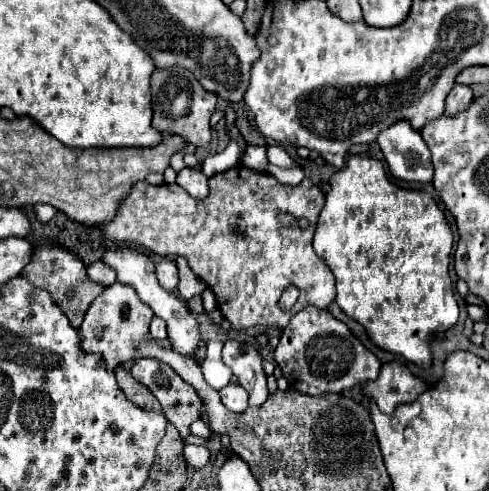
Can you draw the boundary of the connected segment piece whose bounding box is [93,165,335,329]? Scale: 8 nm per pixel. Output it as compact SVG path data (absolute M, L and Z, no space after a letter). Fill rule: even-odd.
M233 167L229 171L217 173L209 177L209 195L205 199L193 199L185 189L177 183L173 185L159 185L153 187L147 181L135 183L129 195L119 203L119 211L115 219L107 223L93 225L97 227L107 239L111 241L125 241L137 243L161 257L185 257L191 271L205 281L205 285L215 293L217 307L225 315L225 319L233 325L233 329L249 329L253 325L267 325L267 327L281 327L285 329L293 315L297 315L303 307L319 307L327 309L329 303L335 301L335 275L331 269L315 255L311 239L315 233L317 217L323 209L325 195L321 189L311 181L303 179L299 185L285 185L279 183L273 175L255 175L245 167ZM289 213L297 219L295 225L283 225L277 215ZM289 287L297 287L299 299L291 309L281 309L279 299L281 293Z

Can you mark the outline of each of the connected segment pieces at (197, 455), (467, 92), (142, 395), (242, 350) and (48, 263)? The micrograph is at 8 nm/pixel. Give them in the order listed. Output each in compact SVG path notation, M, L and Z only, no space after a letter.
M185 445L185 459L191 467L203 469L209 463L209 449L205 445Z
M455 85L455 87L451 89L451 93L447 95L445 115L457 115L457 113L465 111L471 101L473 101L473 91L471 91L471 87L467 87L467 85Z
M117 367L115 375L117 375L119 389L127 395L127 399L129 399L131 403L135 403L135 405L139 405L139 407L143 407L143 409L161 411L159 401L151 395L151 391L147 391L147 387L143 387L141 383L137 383L137 381L129 375L129 371L125 371L125 369Z
M227 339L223 347L223 361L231 367L233 375L239 377L239 385L247 389L249 405L263 405L269 397L269 389L267 375L261 367L261 355L255 345L241 339Z
M39 241L39 243L33 245L33 257L31 257L29 265L21 271L21 275L31 285L35 285L35 287L39 287L43 291L47 289L51 299L67 315L71 327L79 327L81 325L87 307L105 289L101 283L95 283L93 279L87 279L87 267L85 267L85 263L77 255L69 253L65 247L61 247L57 243L51 243L51 241Z

